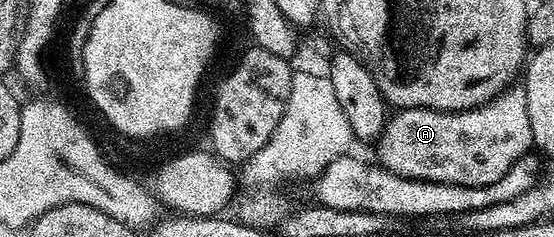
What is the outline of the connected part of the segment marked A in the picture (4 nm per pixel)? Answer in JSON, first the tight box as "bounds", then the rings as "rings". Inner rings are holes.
{"bounds":[374,83,533,187],"rings":[[[513,83],[484,105],[464,109],[460,113],[447,113],[441,109],[401,109],[385,120],[374,148],[379,164],[394,175],[434,183],[461,184],[462,187],[486,187],[495,183],[514,167],[514,163],[533,148],[530,131],[530,111],[526,107],[526,91],[523,84]]]}

